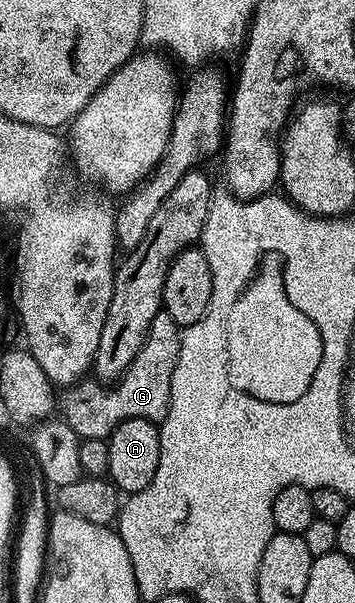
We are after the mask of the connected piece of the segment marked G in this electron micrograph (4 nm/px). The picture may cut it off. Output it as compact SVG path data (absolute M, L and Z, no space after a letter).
M165 311L158 313L146 336L144 347L140 347L134 362L113 387L107 387L97 379L83 379L78 384L69 386L63 392L66 393L63 397L61 394L61 420L66 421L78 437L87 441L109 438L116 427L128 419L148 419L161 423L170 410L172 371L176 371L181 342L180 326L174 322L172 315Z

